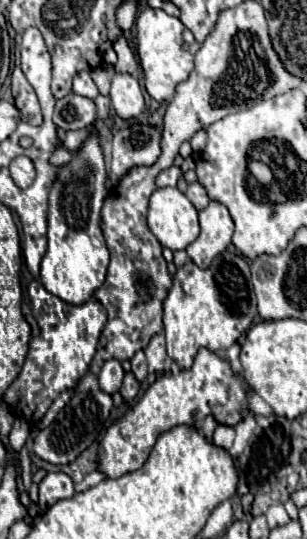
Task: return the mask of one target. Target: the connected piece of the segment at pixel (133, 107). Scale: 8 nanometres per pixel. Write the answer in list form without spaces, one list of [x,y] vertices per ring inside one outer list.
[[[116,73],[110,87],[112,107],[122,119],[132,119],[144,111],[144,95],[136,77]]]

